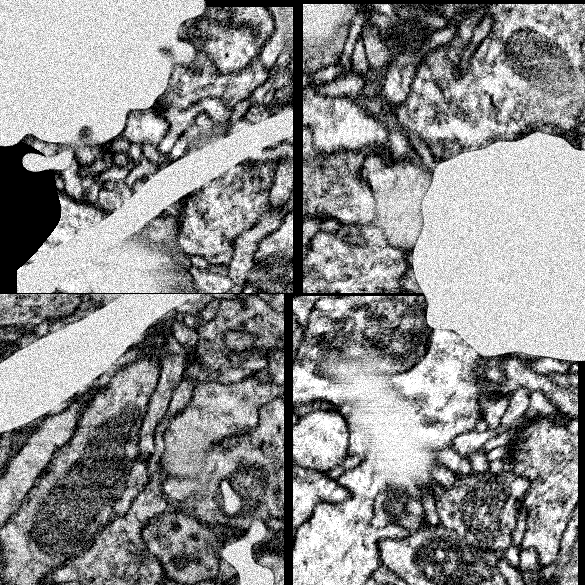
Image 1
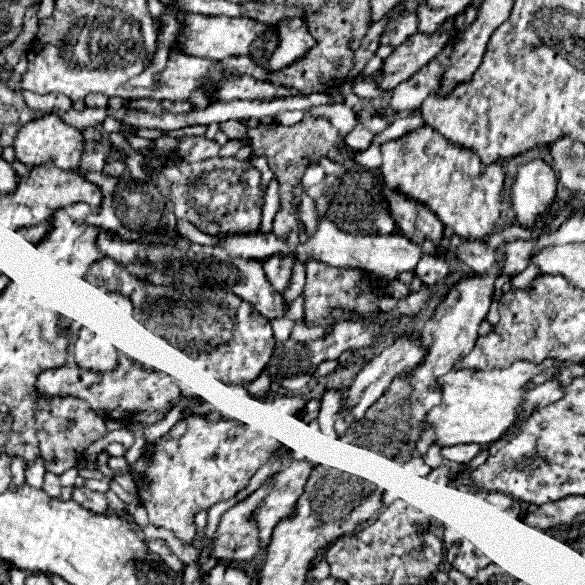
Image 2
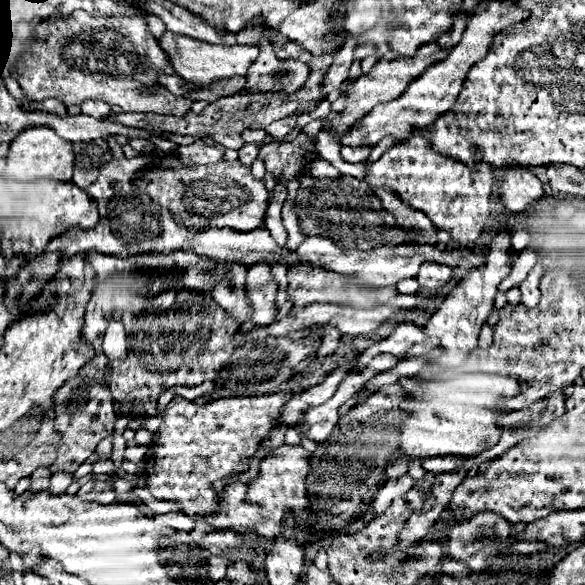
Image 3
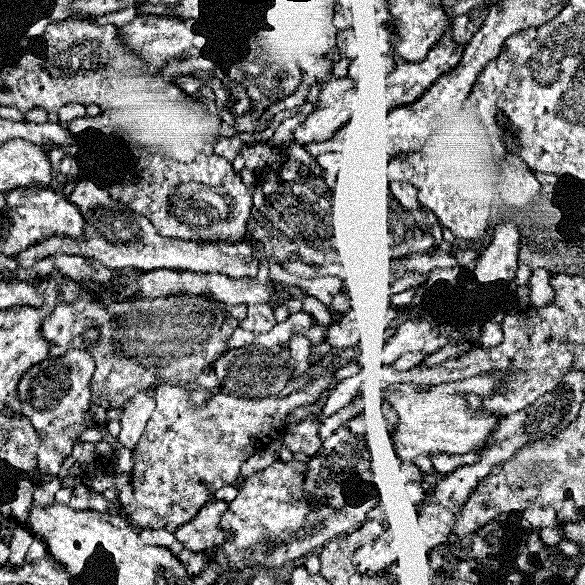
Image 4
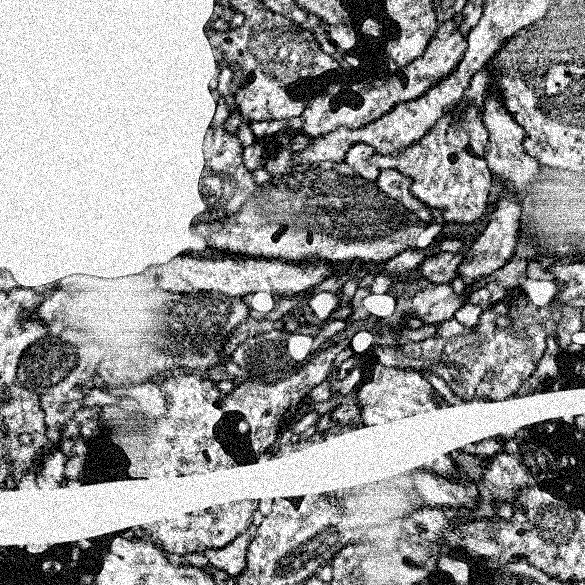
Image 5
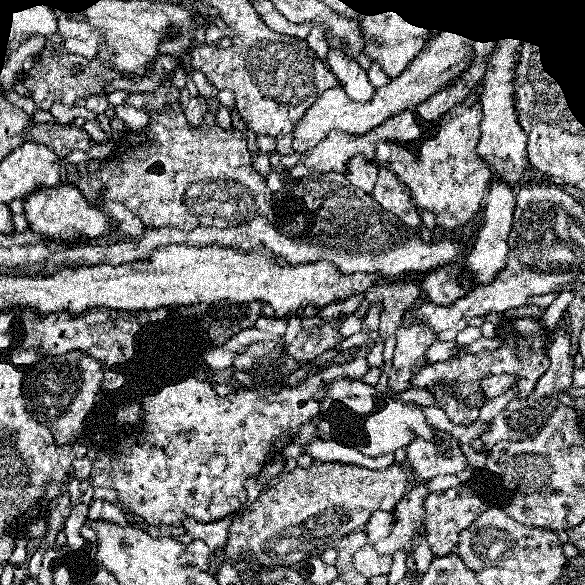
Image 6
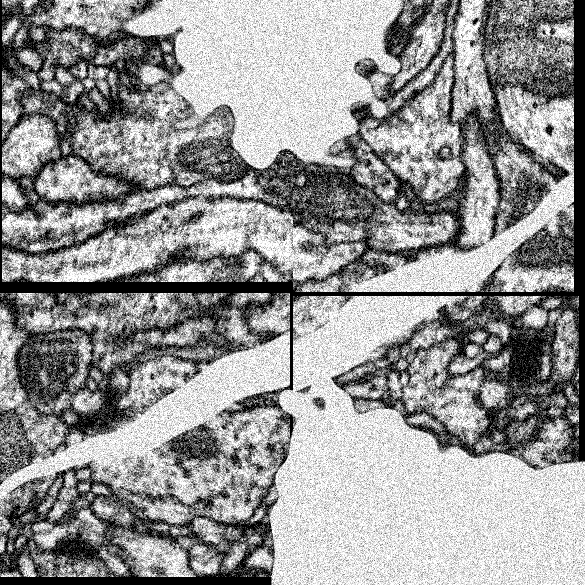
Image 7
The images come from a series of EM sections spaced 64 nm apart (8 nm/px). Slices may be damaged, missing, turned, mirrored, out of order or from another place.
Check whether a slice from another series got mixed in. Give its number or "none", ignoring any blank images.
none

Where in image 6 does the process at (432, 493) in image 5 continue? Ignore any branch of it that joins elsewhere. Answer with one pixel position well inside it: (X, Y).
(445, 457)

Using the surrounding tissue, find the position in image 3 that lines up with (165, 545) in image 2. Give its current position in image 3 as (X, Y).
(179, 514)

